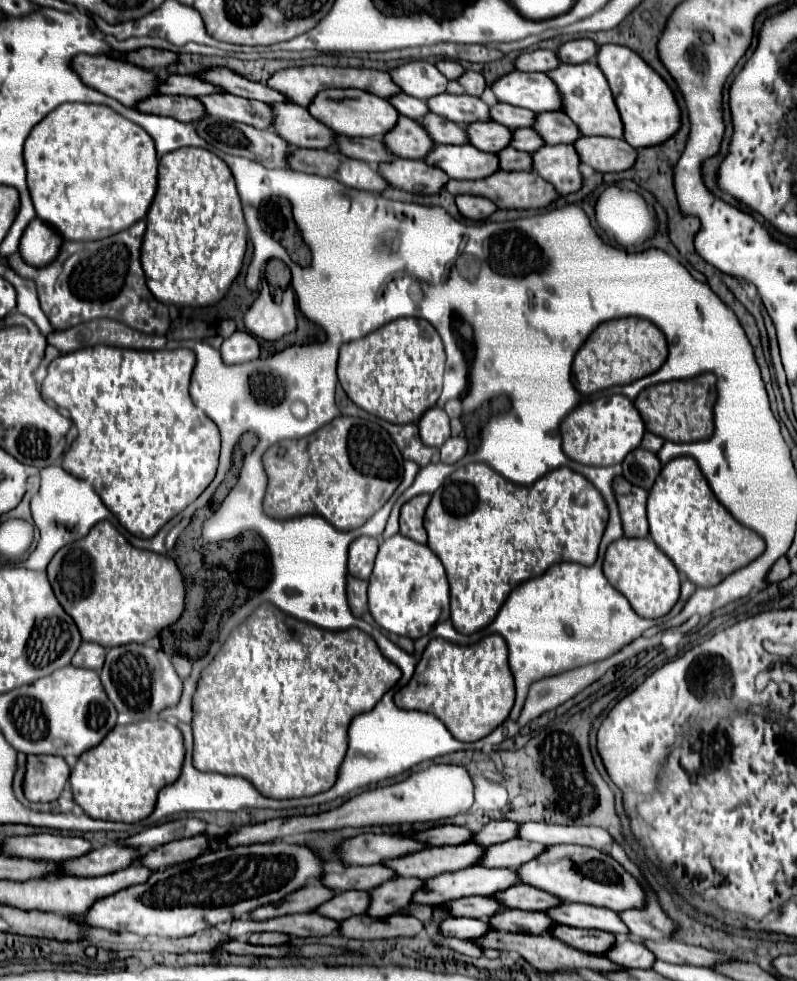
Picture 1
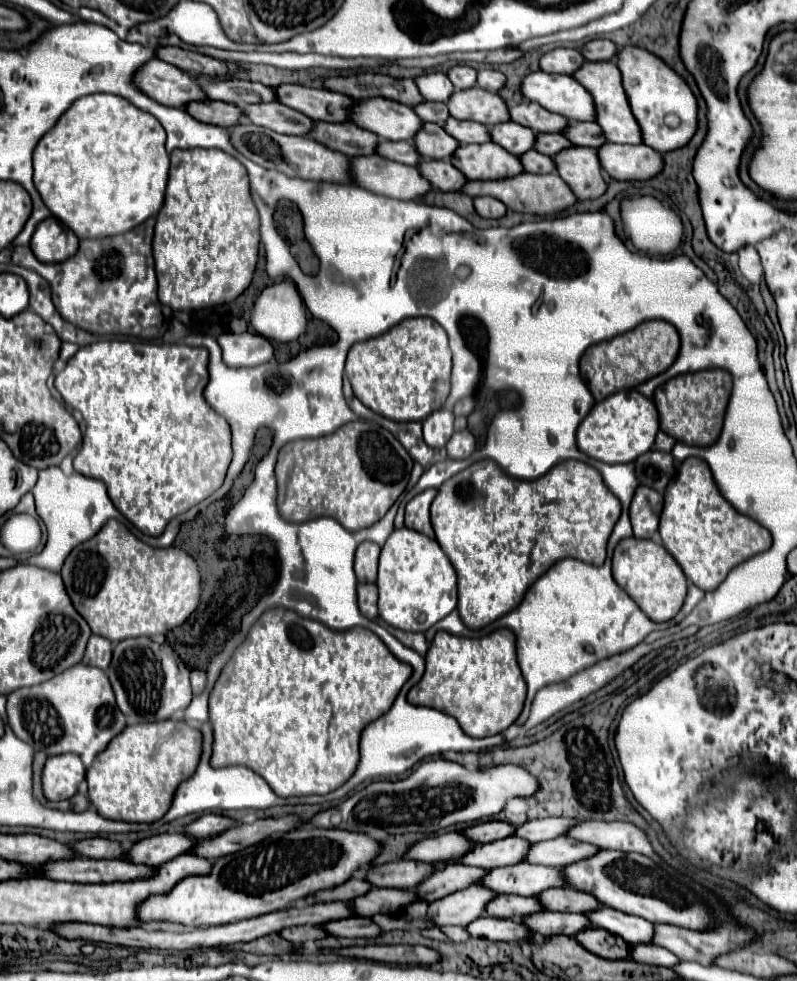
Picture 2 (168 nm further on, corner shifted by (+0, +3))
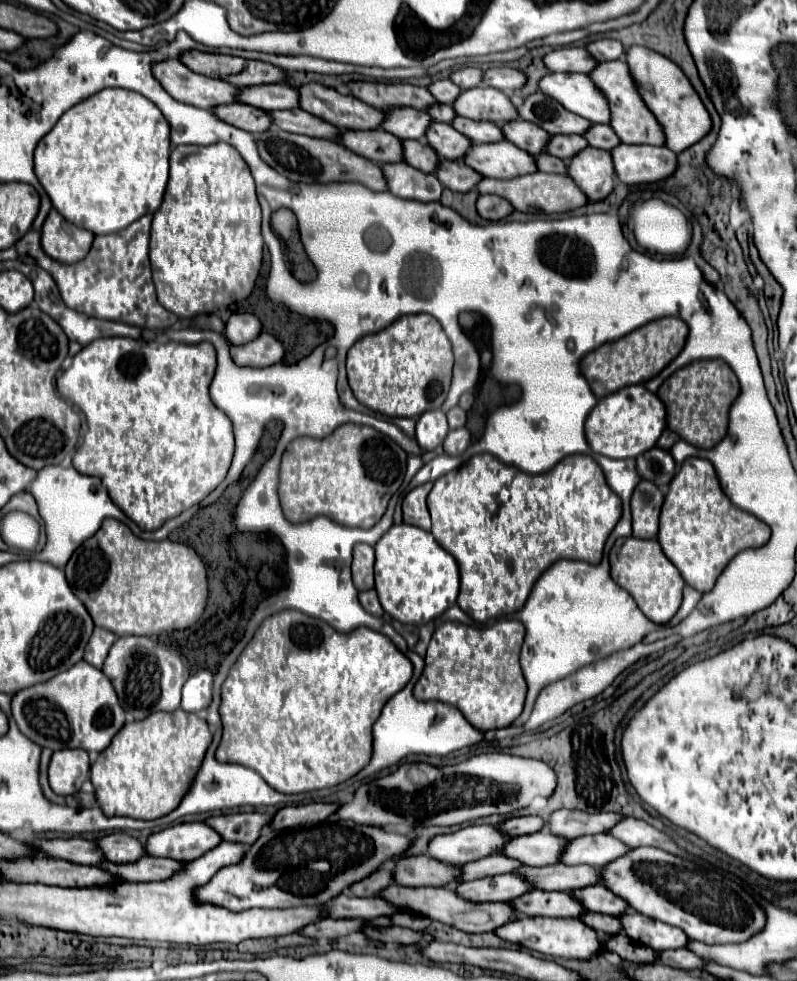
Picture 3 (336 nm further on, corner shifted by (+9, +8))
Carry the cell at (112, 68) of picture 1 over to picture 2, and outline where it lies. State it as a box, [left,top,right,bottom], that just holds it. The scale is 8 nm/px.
[136,58,208,110]

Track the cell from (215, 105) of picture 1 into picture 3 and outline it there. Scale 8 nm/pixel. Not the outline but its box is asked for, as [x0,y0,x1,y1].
[269,107,339,139]

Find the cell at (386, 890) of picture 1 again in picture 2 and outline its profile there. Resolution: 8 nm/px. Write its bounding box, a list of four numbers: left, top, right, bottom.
[418,864,488,902]

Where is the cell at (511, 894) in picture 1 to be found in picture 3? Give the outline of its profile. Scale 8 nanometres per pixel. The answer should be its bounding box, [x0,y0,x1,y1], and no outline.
[569,885,627,915]

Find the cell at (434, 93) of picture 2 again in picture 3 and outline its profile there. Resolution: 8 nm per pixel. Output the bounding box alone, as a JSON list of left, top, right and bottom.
[429,79,461,103]

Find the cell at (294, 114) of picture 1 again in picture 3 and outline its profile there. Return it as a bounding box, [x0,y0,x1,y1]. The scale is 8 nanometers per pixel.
[339,129,403,163]

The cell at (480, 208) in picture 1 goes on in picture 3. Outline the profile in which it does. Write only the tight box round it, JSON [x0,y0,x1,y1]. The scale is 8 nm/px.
[477,195,513,221]

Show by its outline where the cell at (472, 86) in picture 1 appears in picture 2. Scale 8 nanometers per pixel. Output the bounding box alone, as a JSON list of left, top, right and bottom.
[478,70,506,92]

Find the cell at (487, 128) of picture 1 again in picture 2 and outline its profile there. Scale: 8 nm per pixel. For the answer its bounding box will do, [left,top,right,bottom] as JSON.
[490,122,536,156]

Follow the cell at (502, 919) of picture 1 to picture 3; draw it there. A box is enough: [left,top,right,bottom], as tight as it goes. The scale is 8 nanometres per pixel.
[579,913,621,935]

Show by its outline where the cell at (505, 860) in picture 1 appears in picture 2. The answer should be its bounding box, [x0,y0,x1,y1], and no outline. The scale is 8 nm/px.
[526,836,600,868]

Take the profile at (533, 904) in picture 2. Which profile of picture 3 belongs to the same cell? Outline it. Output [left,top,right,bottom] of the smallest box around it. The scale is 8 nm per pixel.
[509,891,585,917]

